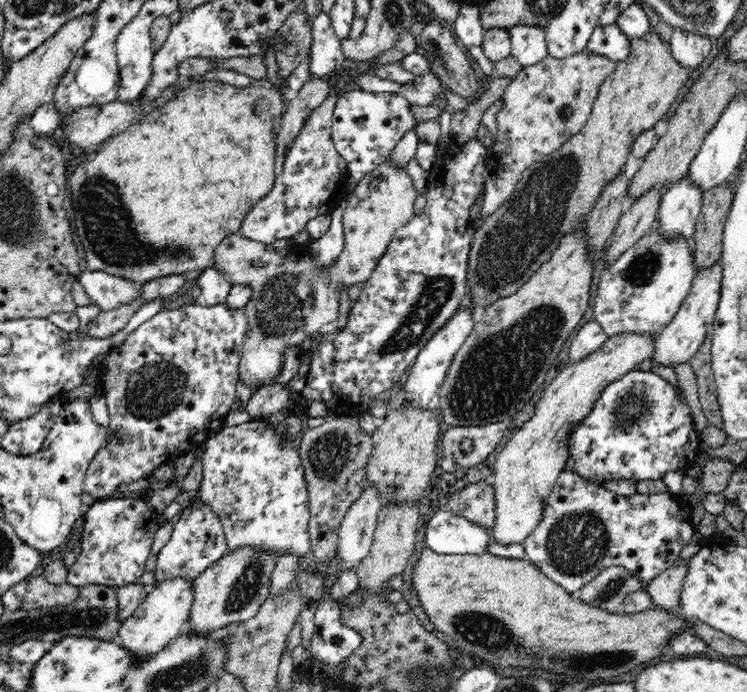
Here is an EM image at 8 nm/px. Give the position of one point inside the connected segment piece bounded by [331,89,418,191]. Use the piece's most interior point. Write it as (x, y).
(366, 127)

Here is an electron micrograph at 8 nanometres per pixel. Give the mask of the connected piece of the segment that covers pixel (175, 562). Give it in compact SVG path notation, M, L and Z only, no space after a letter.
M202 504L201 509L190 509L190 505L173 520L173 528L167 543L157 555L154 571L154 586L161 582L182 577L192 582L211 564L227 555L227 542L220 519L210 509L210 505Z

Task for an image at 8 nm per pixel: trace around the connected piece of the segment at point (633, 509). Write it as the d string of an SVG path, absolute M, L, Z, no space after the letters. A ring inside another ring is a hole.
M564 471L552 487L538 526L520 544L524 547L524 558L569 593L579 591L610 567L630 571L642 585L647 586L678 561L682 548L692 542L696 528L691 516L691 507L683 496L670 492L637 492L632 496L622 496L580 477L574 471Z

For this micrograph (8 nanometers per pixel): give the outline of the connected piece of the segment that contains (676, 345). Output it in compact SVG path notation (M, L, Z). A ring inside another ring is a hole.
M721 263L700 271L693 280L690 294L683 300L677 315L655 336L655 352L652 364L660 367L670 367L674 371L676 366L688 364L698 353L702 344L710 334L710 326L714 322L715 312L720 302L720 282L722 278Z

